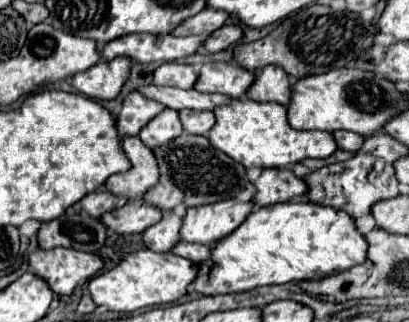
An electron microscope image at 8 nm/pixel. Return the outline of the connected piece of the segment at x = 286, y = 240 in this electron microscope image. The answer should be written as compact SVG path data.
M287 201L251 211L233 235L227 235L223 243L215 243L211 259L199 265L199 275L191 285L203 295L239 293L261 285L323 279L363 263L365 257L367 241L355 229L353 217L345 211L315 203Z

